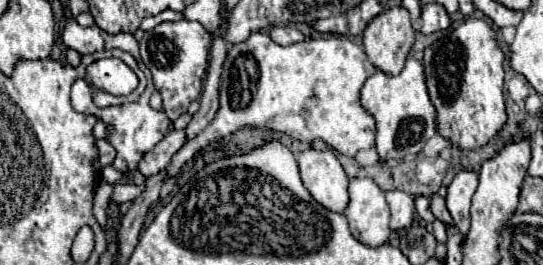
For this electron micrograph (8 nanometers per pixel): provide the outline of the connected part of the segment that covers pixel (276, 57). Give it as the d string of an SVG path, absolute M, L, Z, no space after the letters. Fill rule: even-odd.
M253 31L247 41L229 49L223 65L219 111L203 133L189 139L173 155L165 167L167 179L175 177L199 149L245 125L271 127L297 141L321 139L349 157L355 157L361 149L375 147L375 117L361 105L361 87L375 71L363 47L351 43L347 37L305 39L283 47L267 33Z

